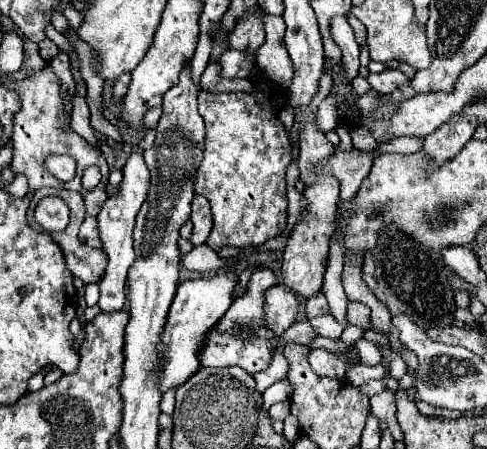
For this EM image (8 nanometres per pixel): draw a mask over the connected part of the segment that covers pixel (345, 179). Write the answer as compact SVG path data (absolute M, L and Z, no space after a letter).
M356 149L334 151L328 171L332 171L340 181L340 199L342 201L354 201L362 181L370 173L372 157L374 157L374 151L368 155L364 155Z

